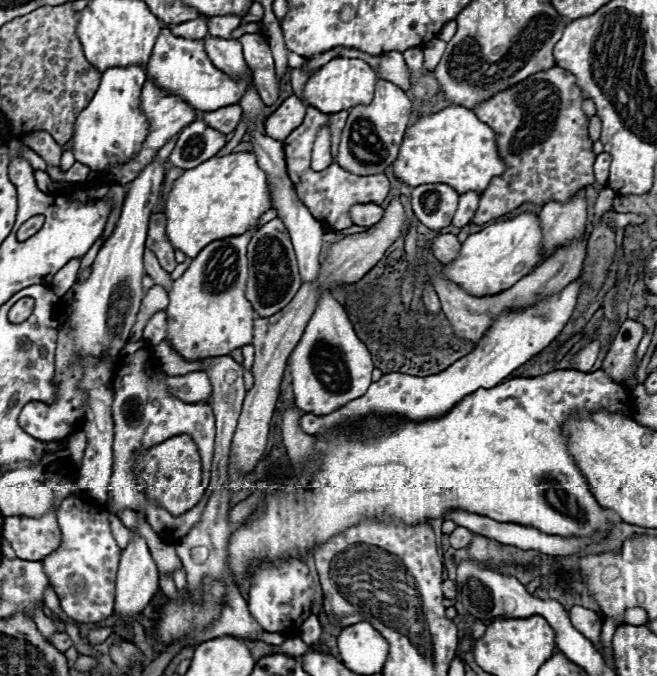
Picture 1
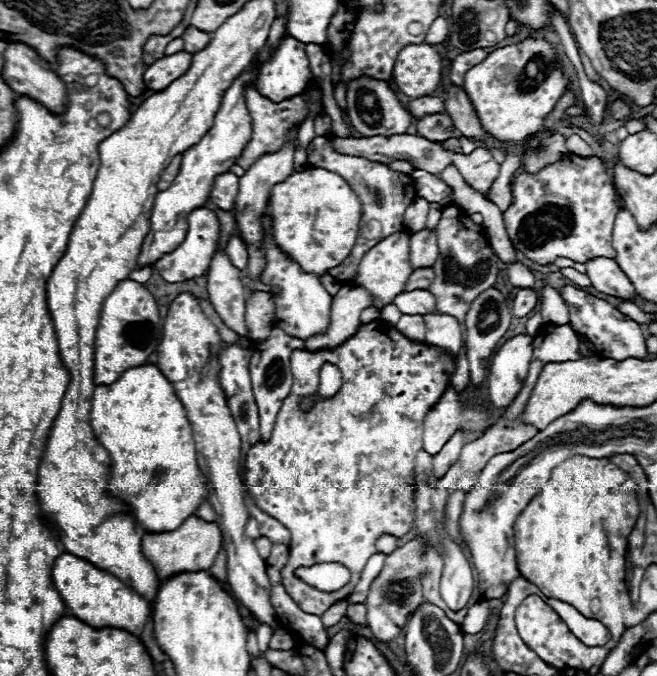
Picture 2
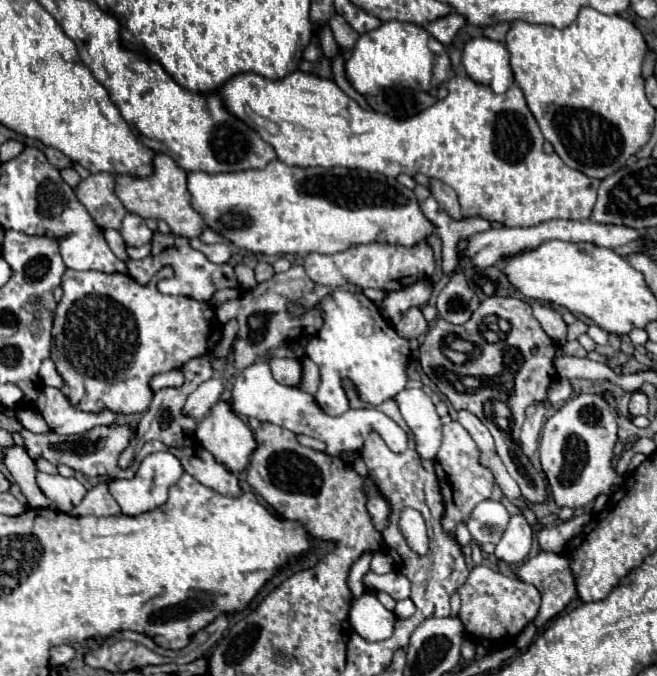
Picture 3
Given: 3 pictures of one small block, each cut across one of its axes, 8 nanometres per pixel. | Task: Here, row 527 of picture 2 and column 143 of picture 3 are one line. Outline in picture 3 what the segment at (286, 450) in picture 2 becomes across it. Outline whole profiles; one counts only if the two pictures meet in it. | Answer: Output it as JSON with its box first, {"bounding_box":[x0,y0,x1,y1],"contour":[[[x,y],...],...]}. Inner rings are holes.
{"bounding_box":[50,266,222,414],"contour":[[[164,266],[148,284],[142,286],[128,274],[66,270],[66,282],[62,278],[64,296],[58,302],[52,326],[54,350],[50,358],[64,380],[60,390],[74,408],[94,414],[102,410],[112,410],[116,414],[142,414],[152,402],[154,392],[150,380],[156,374],[182,368],[190,358],[206,356],[216,348],[222,338],[222,324],[216,318],[214,306],[188,296],[164,296],[158,292],[158,280],[172,276],[172,266]]]}

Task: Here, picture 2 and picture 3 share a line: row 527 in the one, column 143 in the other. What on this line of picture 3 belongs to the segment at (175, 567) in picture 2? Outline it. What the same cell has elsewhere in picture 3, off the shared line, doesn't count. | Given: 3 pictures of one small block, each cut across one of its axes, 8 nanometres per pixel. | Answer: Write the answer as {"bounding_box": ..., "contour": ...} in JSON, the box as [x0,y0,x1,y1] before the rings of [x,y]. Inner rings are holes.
{"bounding_box":[116,152,206,238],"contour":[[[158,152],[154,158],[154,174],[148,178],[116,176],[116,194],[128,212],[140,214],[142,218],[164,220],[174,234],[182,234],[186,238],[198,238],[206,228],[206,222],[192,208],[190,192],[186,188],[186,178],[188,178],[186,170],[182,170],[170,156]]]}

